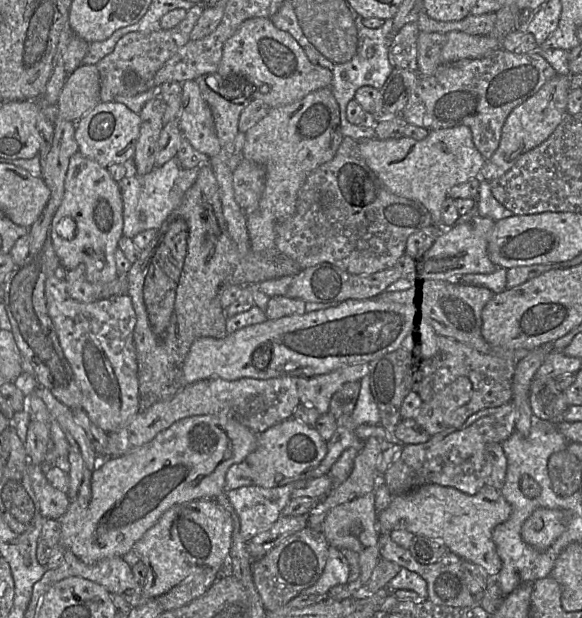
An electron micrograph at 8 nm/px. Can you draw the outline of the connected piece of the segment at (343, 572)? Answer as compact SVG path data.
M330 546L327 562L320 578L313 586L305 589L302 593L317 594L325 598L332 587L348 582L349 573L348 561L341 550Z

